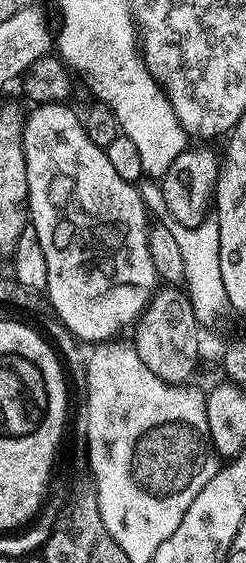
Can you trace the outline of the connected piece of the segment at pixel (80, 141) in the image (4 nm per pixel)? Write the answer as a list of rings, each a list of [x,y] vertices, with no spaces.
[[[40,103],[32,106],[26,112],[23,120],[23,148],[25,149],[25,165],[27,166],[27,184],[29,193],[27,194],[27,209],[29,212],[30,226],[37,229],[37,237],[41,241],[41,249],[45,253],[45,265],[49,265],[49,277],[47,278],[47,290],[45,298],[51,302],[51,307],[55,310],[55,315],[76,335],[79,339],[84,339],[87,345],[96,343],[106,343],[114,340],[123,330],[130,328],[143,314],[143,310],[151,301],[152,295],[157,290],[160,282],[157,269],[154,268],[149,249],[149,222],[147,223],[147,207],[143,204],[143,199],[139,196],[139,187],[136,184],[124,181],[113,169],[104,148],[93,145],[89,141],[89,133],[85,133],[82,118],[78,114],[74,115],[70,111],[67,103]]]

